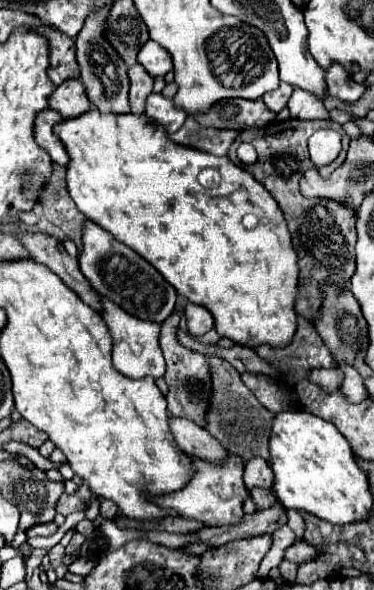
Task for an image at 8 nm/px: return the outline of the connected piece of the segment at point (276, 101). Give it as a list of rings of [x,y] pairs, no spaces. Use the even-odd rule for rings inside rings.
[[[281,82],[281,86],[279,86],[277,90],[267,92],[267,94],[263,96],[263,102],[267,104],[267,108],[269,108],[269,110],[279,112],[279,110],[283,110],[283,108],[287,106],[287,102],[289,102],[291,94],[293,94],[293,86],[291,86],[291,84]]]

